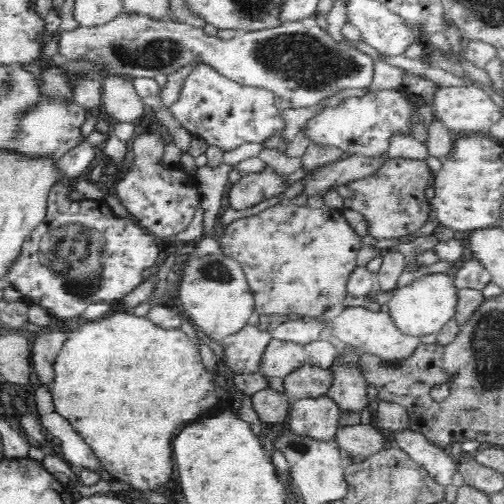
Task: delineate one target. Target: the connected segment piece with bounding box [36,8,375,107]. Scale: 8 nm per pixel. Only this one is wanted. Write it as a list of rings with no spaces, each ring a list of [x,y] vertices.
[[[50,9],[42,30],[36,34],[40,49],[54,42],[57,59],[95,56],[99,62],[107,60],[112,64],[113,75],[129,78],[155,78],[158,74],[172,74],[182,66],[204,64],[236,83],[266,88],[278,94],[284,102],[290,100],[286,105],[292,107],[312,104],[338,88],[368,89],[375,80],[370,56],[334,43],[331,36],[317,26],[313,16],[297,22],[280,23],[272,28],[245,30],[232,38],[208,34],[203,27],[171,17],[153,19],[147,15],[126,16],[123,13],[99,26],[78,26],[74,30],[60,30],[61,23],[60,13]]]

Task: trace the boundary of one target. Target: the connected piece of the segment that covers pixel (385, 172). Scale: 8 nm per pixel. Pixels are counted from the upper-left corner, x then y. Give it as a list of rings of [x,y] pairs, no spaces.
[[[394,158],[370,176],[342,184],[336,189],[342,196],[346,208],[359,211],[365,216],[369,234],[376,239],[398,238],[414,234],[428,221],[428,200],[424,189],[432,182],[432,175],[425,160],[416,158]]]

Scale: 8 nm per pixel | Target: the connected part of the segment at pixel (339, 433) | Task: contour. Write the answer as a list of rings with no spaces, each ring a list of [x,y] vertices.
[[[350,424],[336,427],[332,440],[339,450],[347,452],[351,458],[362,455],[370,456],[384,446],[385,432],[372,424]]]

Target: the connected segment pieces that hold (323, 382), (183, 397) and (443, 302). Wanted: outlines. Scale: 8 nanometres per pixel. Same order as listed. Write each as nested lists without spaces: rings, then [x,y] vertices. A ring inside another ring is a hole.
[[[307,363],[282,377],[282,390],[291,400],[315,397],[327,392],[330,377],[327,368],[318,368]]]
[[[124,309],[109,311],[102,318],[84,320],[76,326],[70,326],[68,320],[63,323],[62,329],[65,331],[65,341],[60,345],[60,350],[53,360],[53,377],[50,380],[55,411],[70,420],[74,429],[89,444],[93,454],[96,455],[99,466],[103,468],[103,472],[107,472],[107,476],[124,480],[134,488],[142,490],[142,492],[154,490],[154,488],[158,489],[168,484],[168,478],[170,478],[170,472],[172,472],[168,440],[170,440],[174,428],[180,426],[180,422],[176,422],[176,420],[192,420],[196,414],[204,412],[216,402],[213,377],[201,363],[200,350],[196,343],[192,342],[181,329],[168,330],[162,328],[160,325],[154,324],[147,316],[136,316],[136,314],[124,311]]]
[[[454,270],[422,274],[410,284],[394,290],[394,296],[388,300],[390,316],[402,331],[422,336],[436,333],[449,319],[455,316],[458,305],[458,291]]]

